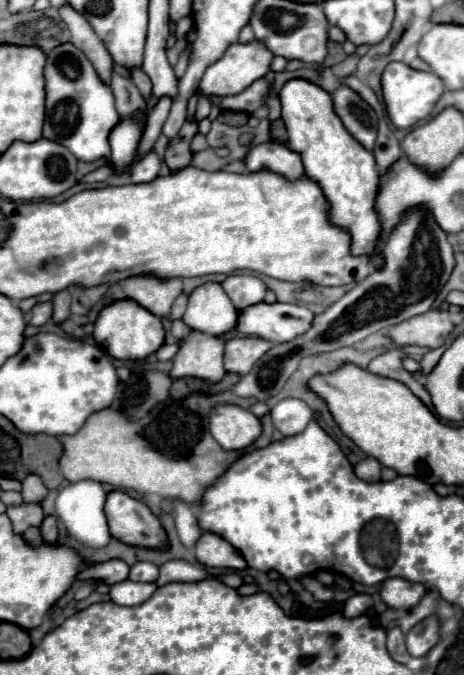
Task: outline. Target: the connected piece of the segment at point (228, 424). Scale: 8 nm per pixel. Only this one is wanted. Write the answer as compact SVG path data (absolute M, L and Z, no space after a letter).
M219 405L209 415L211 435L227 451L249 447L263 431L261 419L237 405Z

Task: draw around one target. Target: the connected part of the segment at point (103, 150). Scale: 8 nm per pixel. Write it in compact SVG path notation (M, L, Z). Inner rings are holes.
M63 43L47 53L45 65L45 89L47 89L47 127L43 137L59 141L59 145L71 149L79 161L97 161L111 155L109 133L121 121L115 111L115 99L109 85L99 81L91 63L73 43Z

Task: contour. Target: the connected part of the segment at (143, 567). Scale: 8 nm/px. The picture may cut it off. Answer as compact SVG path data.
M149 561L135 563L129 573L129 579L139 581L139 583L153 583L153 581L157 581L157 577L159 577L159 567Z

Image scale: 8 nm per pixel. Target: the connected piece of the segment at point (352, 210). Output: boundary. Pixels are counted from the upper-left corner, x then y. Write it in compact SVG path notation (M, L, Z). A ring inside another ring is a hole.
M291 79L279 91L283 105L283 121L289 133L289 149L299 153L305 165L305 177L315 181L327 203L331 225L347 231L351 235L351 253L369 255L375 269L383 269L385 259L379 251L379 241L383 237L381 219L375 211L375 197L379 193L381 175L375 165L375 155L359 141L355 141L335 111L331 109L331 95L319 85L311 85L305 79Z

